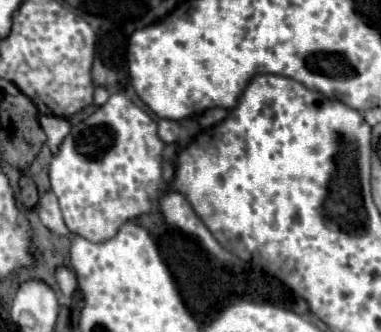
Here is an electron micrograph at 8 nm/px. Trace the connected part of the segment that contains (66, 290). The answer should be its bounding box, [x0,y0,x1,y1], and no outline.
[55,267,77,295]

